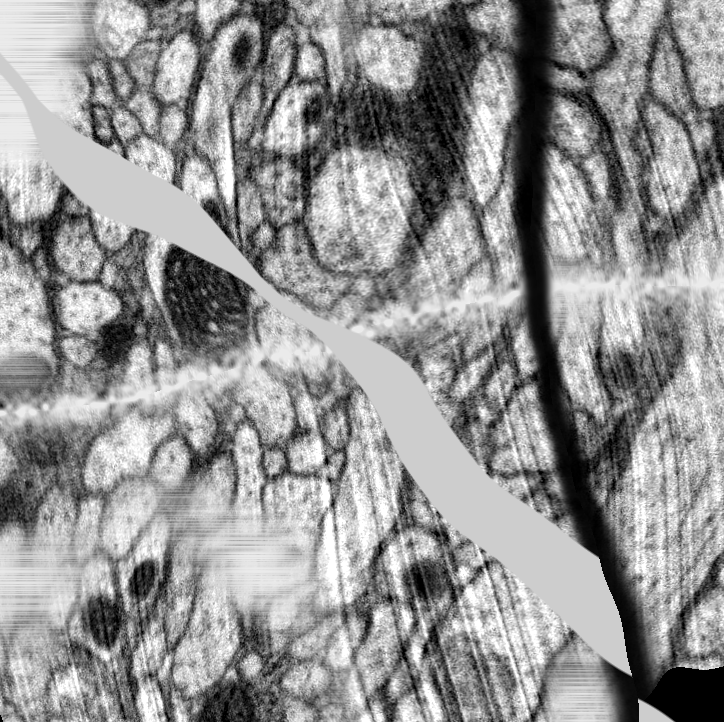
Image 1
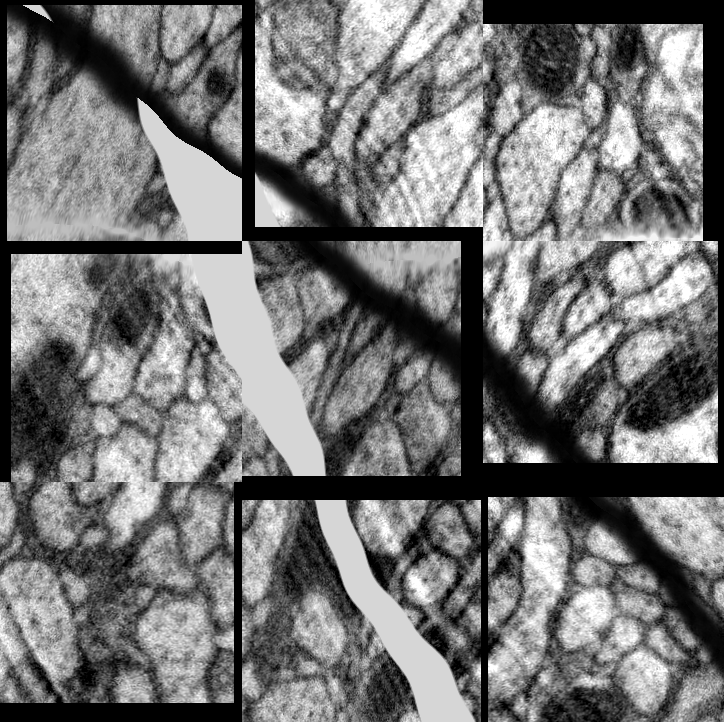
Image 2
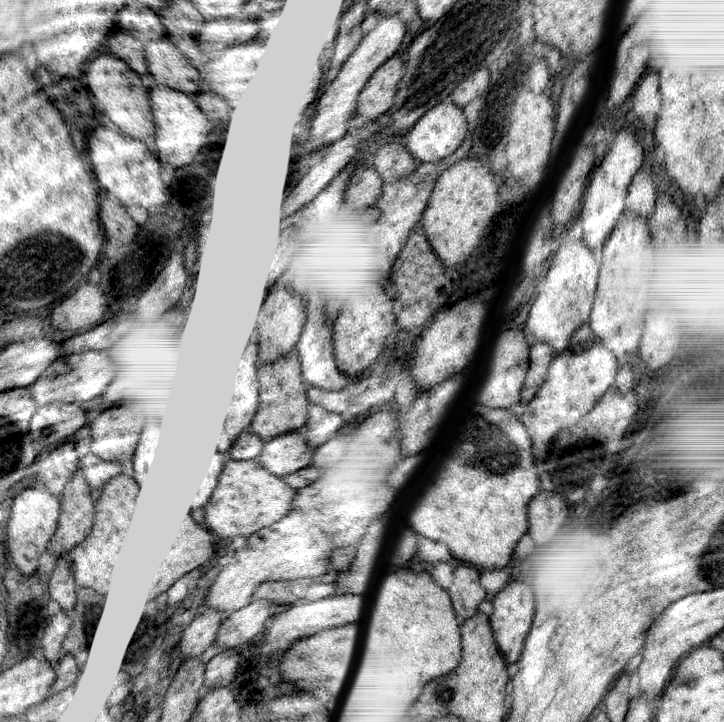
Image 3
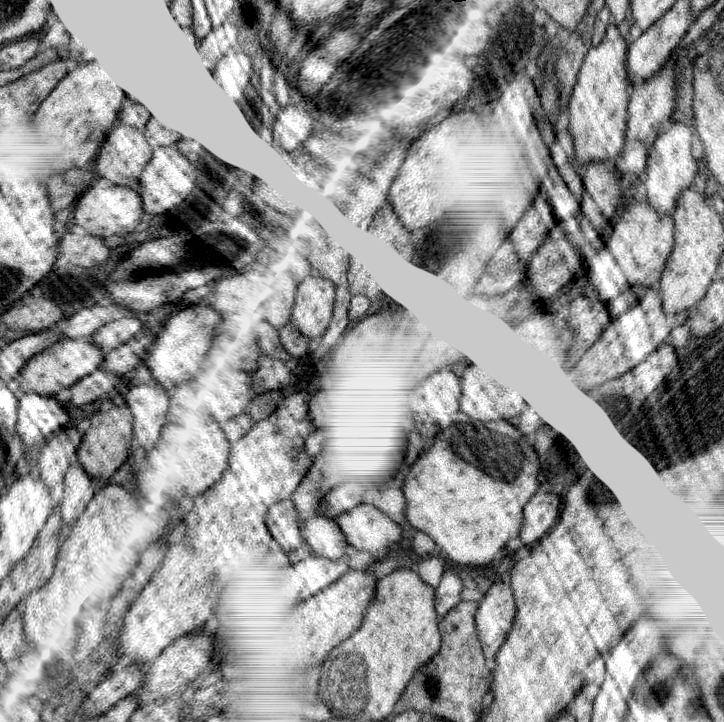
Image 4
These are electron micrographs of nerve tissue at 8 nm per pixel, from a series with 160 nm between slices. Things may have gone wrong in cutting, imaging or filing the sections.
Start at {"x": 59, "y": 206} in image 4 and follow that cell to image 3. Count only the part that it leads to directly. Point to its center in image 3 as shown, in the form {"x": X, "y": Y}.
{"x": 72, "y": 100}

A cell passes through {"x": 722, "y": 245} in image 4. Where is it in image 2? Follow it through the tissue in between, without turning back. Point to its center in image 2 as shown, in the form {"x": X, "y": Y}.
{"x": 122, "y": 463}

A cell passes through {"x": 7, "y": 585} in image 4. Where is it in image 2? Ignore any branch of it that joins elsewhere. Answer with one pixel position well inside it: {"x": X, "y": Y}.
{"x": 574, "y": 181}

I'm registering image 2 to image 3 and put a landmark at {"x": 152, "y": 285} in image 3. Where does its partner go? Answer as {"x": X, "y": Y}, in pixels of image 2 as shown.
{"x": 555, "y": 406}

